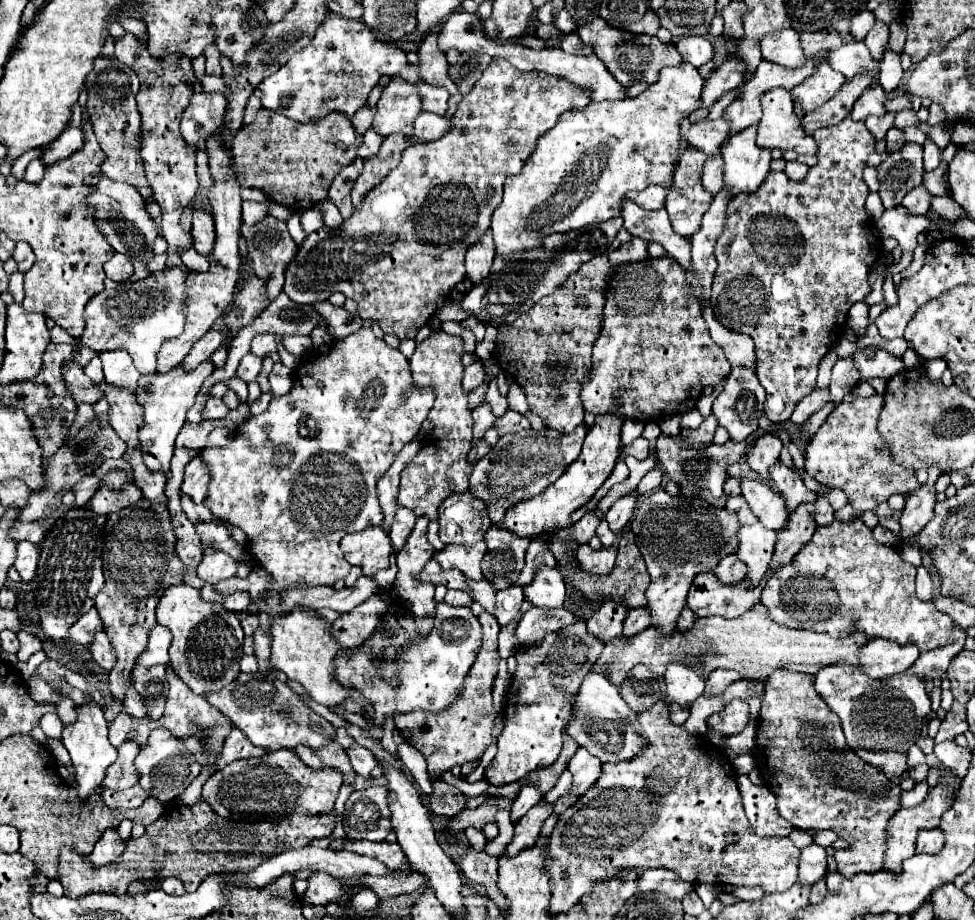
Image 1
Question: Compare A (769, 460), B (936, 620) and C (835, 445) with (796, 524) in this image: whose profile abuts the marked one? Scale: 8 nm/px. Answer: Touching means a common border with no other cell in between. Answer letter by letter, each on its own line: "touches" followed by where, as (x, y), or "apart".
A: apart
B: touches (795, 554)
C: apart

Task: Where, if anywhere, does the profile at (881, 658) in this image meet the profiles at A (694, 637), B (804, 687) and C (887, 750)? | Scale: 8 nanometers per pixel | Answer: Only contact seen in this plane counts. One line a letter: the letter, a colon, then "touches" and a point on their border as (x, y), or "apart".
A: touches (858, 652)
B: apart
C: touches (880, 677)

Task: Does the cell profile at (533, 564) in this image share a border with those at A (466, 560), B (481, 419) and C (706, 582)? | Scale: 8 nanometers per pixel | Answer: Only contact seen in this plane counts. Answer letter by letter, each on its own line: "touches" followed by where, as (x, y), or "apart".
A: apart
B: apart
C: apart

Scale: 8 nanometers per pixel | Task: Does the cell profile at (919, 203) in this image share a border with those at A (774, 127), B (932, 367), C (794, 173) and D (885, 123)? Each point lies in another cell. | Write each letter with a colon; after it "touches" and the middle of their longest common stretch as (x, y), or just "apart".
A: apart
B: apart
C: apart
D: apart

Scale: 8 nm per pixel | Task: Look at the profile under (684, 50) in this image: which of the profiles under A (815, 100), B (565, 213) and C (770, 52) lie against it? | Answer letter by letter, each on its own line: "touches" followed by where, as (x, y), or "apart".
A: apart
B: touches (690, 64)
C: apart

